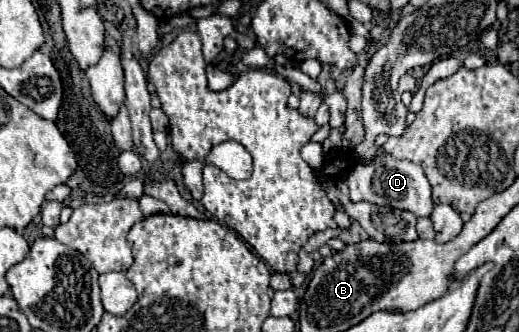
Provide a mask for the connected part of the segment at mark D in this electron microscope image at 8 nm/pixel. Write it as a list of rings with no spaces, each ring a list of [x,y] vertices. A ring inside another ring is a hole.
[[[387,154],[377,158],[373,164],[353,164],[351,172],[345,176],[345,184],[349,186],[349,198],[351,202],[373,202],[379,206],[391,206],[399,210],[413,212],[421,218],[431,218],[433,212],[433,198],[431,198],[431,184],[423,174],[423,168],[419,164],[413,164],[409,160],[395,160]]]

